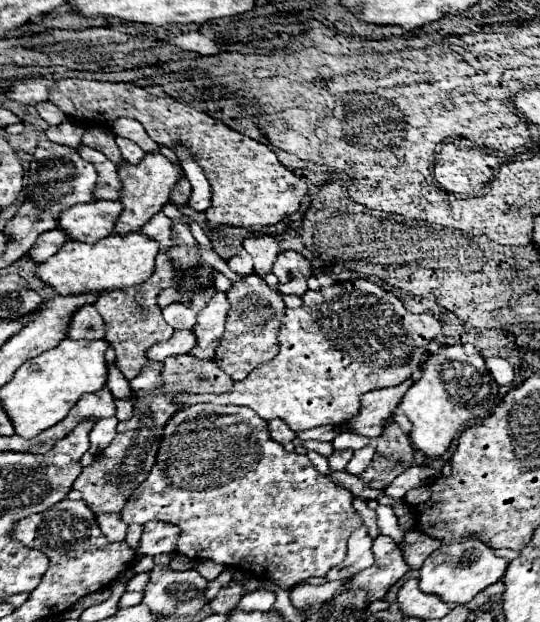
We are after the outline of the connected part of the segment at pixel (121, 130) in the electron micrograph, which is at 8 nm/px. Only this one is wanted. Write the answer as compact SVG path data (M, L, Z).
M120 119L112 123L112 131L118 137L128 137L132 139L138 147L142 147L142 151L146 153L158 153L158 143L154 143L148 133L144 131L144 127L136 121L136 119Z

